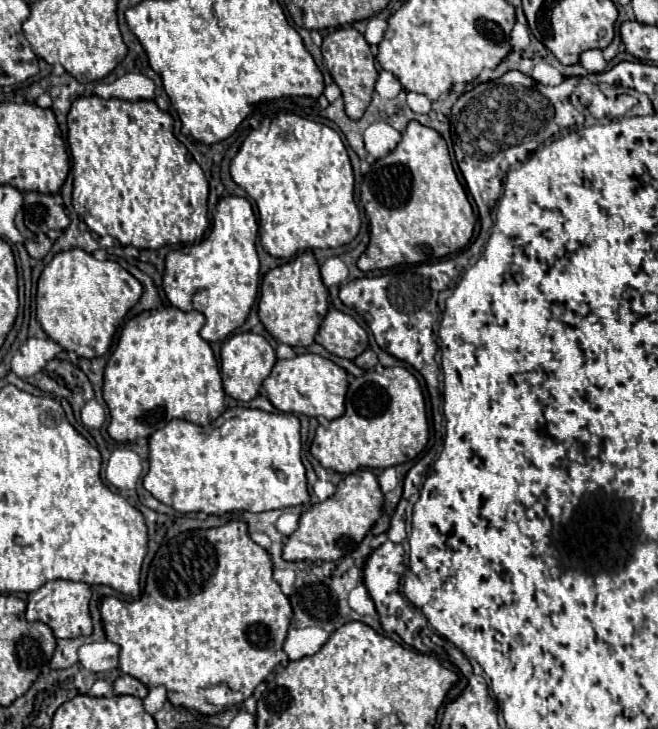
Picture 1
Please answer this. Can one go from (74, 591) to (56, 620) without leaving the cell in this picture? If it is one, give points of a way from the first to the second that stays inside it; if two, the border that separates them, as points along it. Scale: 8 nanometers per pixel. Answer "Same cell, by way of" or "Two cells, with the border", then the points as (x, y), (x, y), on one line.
Same cell, by way of (82, 593), (77, 604), (58, 618)

